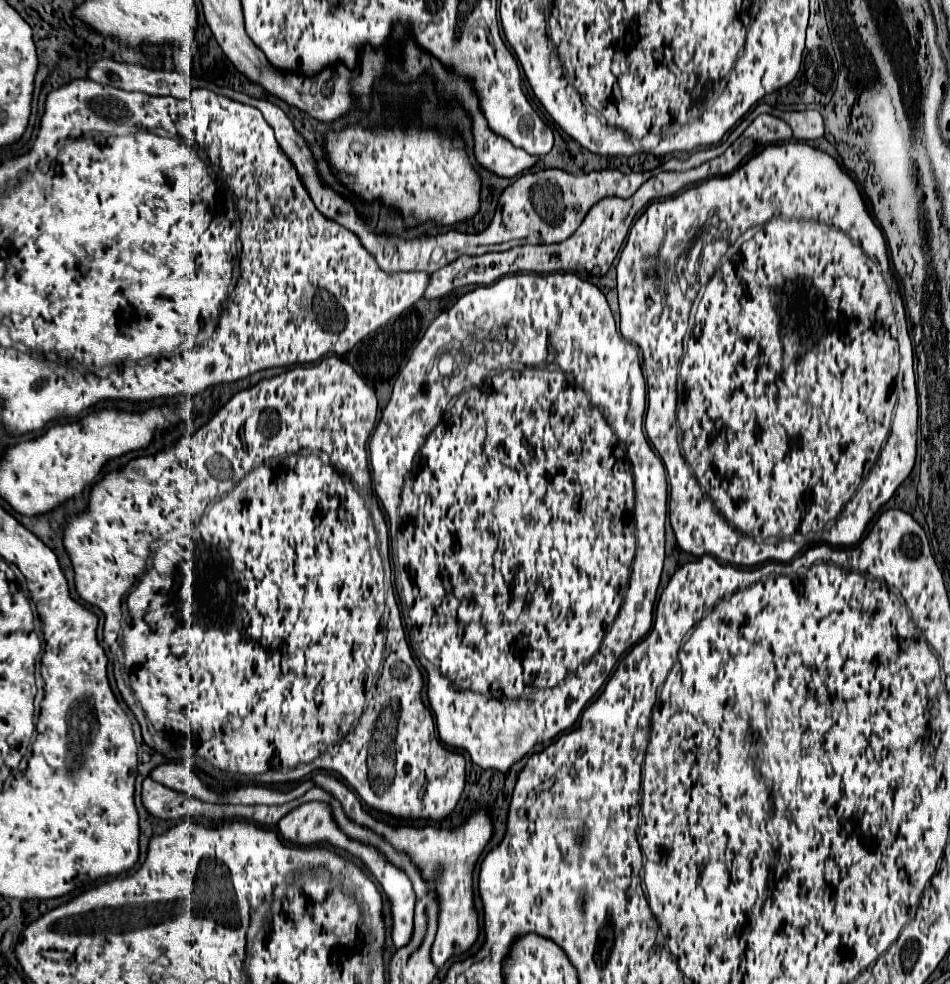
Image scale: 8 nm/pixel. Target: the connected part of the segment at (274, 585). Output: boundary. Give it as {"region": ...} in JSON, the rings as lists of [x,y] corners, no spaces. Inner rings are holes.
{"region":[[[329,356],[311,368],[297,366],[279,376],[261,380],[253,388],[237,392],[193,436],[183,436],[165,450],[159,450],[149,456],[133,458],[123,468],[105,472],[103,478],[97,480],[95,486],[91,488],[85,510],[65,516],[63,544],[75,568],[75,590],[81,600],[89,602],[91,606],[97,606],[105,614],[103,636],[111,652],[115,654],[121,648],[121,642],[119,642],[119,632],[121,632],[121,622],[123,622],[121,600],[127,588],[133,584],[133,580],[145,570],[145,562],[151,554],[151,544],[157,540],[157,546],[153,550],[153,564],[149,572],[145,572],[139,578],[137,588],[127,596],[127,628],[123,632],[123,656],[125,656],[125,668],[133,676],[131,688],[123,682],[121,674],[115,674],[117,688],[125,704],[129,706],[129,710],[135,714],[137,722],[141,724],[143,738],[147,744],[151,744],[151,736],[147,732],[147,718],[149,718],[157,734],[185,730],[185,756],[203,774],[213,776],[219,782],[227,782],[227,780],[245,782],[259,774],[281,770],[281,768],[283,768],[283,782],[297,782],[303,776],[313,774],[315,770],[327,770],[341,776],[357,792],[357,796],[361,796],[361,800],[377,812],[383,812],[401,820],[409,820],[409,818],[411,820],[443,820],[445,816],[453,812],[453,808],[457,806],[463,794],[465,758],[457,752],[447,750],[435,734],[435,720],[431,716],[431,710],[423,704],[423,698],[421,698],[425,680],[419,666],[415,664],[411,656],[411,648],[407,644],[405,630],[401,624],[401,611],[392,580],[389,529],[378,500],[373,496],[369,464],[367,464],[367,440],[373,434],[375,424],[377,424],[375,392],[365,384],[365,380],[347,362],[343,362],[337,356]],[[321,450],[337,450],[337,468],[331,462],[325,464],[321,456],[315,454]],[[223,460],[227,460],[227,464],[231,464],[231,470],[233,470],[233,480],[229,482],[225,482],[221,476],[221,466],[225,464]],[[387,702],[391,702],[393,724],[387,736],[381,736],[379,756],[371,754],[371,774],[373,774],[373,784],[371,784],[369,770],[367,770],[369,748],[375,736],[377,718],[383,714],[383,708]]]}

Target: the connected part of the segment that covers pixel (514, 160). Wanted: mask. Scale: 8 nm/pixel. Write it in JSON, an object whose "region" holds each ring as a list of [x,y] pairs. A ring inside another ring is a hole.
{"region":[[[475,110],[469,114],[471,134],[473,134],[473,154],[479,166],[493,172],[495,176],[513,178],[523,170],[529,170],[539,158],[529,156],[525,150],[515,148],[509,140],[489,132],[485,118]]]}

